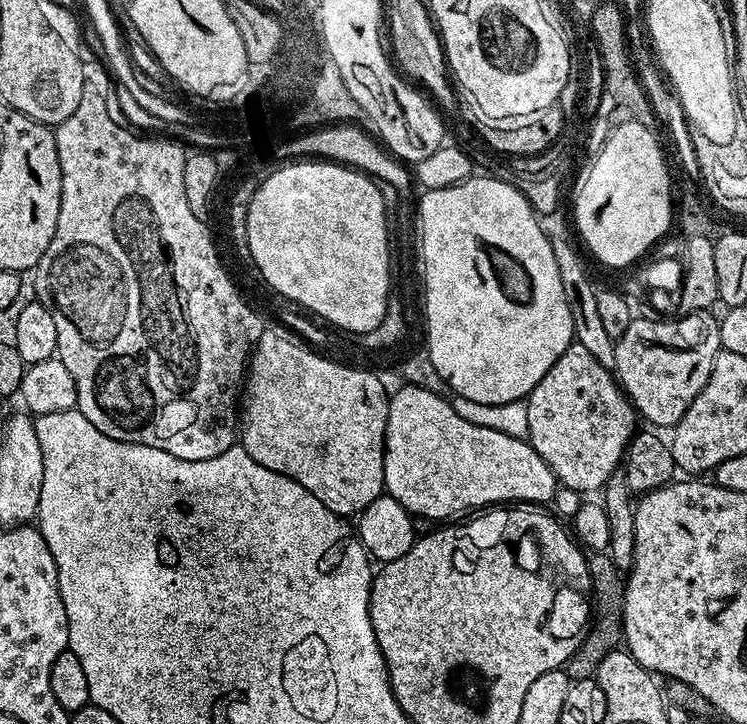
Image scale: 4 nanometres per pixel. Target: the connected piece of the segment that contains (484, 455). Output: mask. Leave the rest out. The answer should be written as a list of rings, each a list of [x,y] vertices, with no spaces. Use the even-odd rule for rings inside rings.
[[[400,387],[404,388],[393,391],[388,401],[384,435],[384,486],[387,495],[393,496],[413,517],[425,516],[428,520],[444,522],[447,516],[456,516],[467,508],[480,510],[505,502],[531,502],[540,506],[543,500],[544,503],[551,501],[558,490],[556,475],[527,440],[510,438],[510,434],[486,430],[486,426],[466,422],[466,418],[462,418],[462,414],[458,414],[458,410],[454,410],[447,399],[435,396],[428,388]]]

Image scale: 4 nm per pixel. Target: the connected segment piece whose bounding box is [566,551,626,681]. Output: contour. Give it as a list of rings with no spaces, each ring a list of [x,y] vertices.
[[[593,551],[587,557],[588,572],[592,575],[591,595],[594,597],[594,615],[590,620],[590,627],[578,650],[568,660],[566,671],[568,679],[591,680],[596,675],[598,666],[606,654],[610,654],[621,643],[624,631],[624,586],[625,577],[615,562],[603,551]]]

